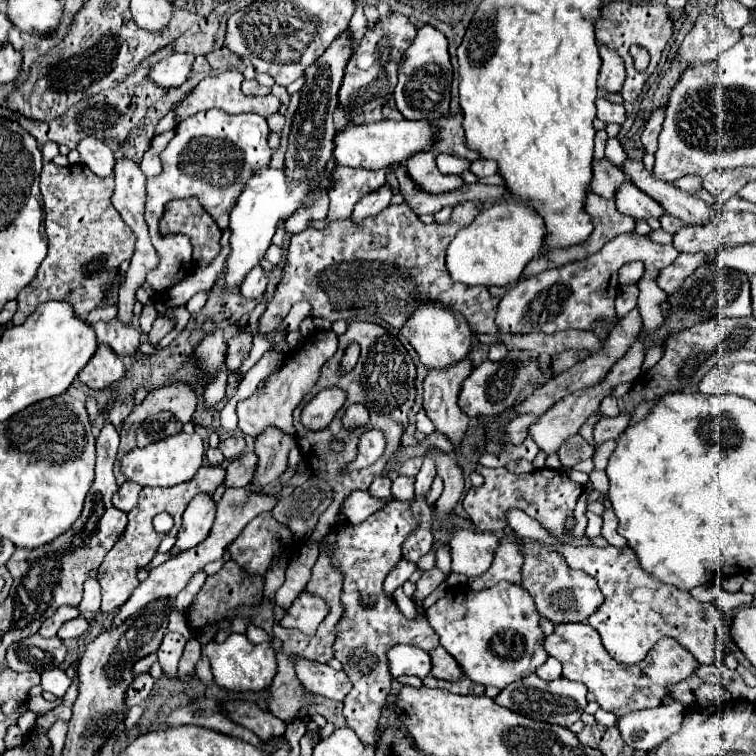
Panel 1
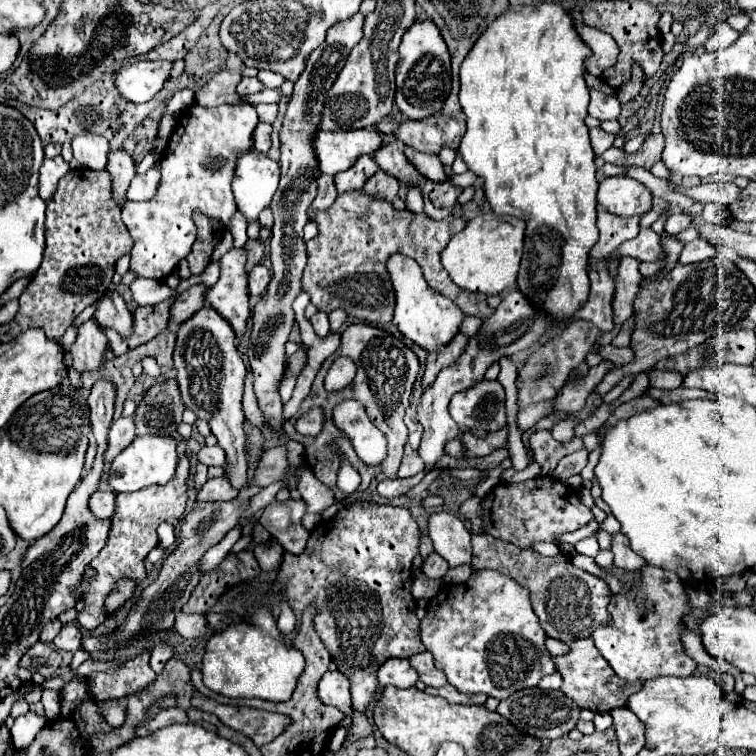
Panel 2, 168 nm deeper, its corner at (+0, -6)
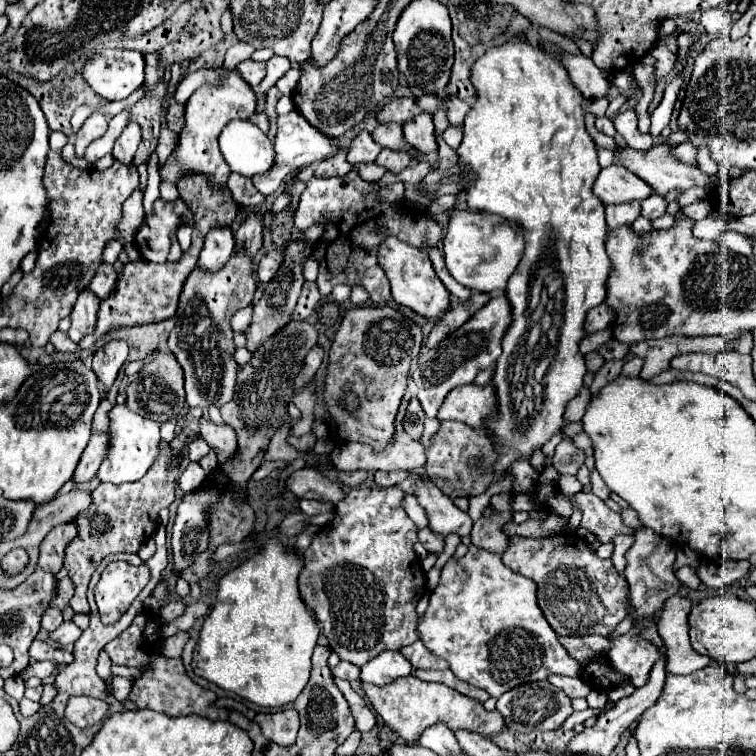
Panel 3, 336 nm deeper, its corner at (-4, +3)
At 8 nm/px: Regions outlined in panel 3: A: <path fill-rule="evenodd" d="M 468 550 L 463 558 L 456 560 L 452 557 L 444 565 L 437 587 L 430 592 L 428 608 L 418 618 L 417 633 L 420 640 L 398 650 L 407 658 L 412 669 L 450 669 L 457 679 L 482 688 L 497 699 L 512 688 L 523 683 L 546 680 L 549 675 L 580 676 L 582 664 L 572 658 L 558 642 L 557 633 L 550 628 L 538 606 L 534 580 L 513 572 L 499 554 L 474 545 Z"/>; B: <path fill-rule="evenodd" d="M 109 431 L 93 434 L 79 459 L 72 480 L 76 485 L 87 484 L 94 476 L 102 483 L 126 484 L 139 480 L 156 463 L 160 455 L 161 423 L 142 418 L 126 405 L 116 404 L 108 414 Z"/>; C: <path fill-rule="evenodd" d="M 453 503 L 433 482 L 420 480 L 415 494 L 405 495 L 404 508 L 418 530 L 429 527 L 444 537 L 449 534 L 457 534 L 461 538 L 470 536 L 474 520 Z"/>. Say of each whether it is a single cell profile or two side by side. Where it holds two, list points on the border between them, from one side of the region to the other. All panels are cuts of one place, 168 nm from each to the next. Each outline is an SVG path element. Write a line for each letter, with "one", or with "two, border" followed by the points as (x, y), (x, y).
A: two, border (420, 640), (429, 652), (441, 657), (448, 664), (448, 668)
B: two, border (109, 431), (108, 452), (102, 460), (96, 475)
C: two, border (414, 494), (417, 502), (426, 513), (429, 526)

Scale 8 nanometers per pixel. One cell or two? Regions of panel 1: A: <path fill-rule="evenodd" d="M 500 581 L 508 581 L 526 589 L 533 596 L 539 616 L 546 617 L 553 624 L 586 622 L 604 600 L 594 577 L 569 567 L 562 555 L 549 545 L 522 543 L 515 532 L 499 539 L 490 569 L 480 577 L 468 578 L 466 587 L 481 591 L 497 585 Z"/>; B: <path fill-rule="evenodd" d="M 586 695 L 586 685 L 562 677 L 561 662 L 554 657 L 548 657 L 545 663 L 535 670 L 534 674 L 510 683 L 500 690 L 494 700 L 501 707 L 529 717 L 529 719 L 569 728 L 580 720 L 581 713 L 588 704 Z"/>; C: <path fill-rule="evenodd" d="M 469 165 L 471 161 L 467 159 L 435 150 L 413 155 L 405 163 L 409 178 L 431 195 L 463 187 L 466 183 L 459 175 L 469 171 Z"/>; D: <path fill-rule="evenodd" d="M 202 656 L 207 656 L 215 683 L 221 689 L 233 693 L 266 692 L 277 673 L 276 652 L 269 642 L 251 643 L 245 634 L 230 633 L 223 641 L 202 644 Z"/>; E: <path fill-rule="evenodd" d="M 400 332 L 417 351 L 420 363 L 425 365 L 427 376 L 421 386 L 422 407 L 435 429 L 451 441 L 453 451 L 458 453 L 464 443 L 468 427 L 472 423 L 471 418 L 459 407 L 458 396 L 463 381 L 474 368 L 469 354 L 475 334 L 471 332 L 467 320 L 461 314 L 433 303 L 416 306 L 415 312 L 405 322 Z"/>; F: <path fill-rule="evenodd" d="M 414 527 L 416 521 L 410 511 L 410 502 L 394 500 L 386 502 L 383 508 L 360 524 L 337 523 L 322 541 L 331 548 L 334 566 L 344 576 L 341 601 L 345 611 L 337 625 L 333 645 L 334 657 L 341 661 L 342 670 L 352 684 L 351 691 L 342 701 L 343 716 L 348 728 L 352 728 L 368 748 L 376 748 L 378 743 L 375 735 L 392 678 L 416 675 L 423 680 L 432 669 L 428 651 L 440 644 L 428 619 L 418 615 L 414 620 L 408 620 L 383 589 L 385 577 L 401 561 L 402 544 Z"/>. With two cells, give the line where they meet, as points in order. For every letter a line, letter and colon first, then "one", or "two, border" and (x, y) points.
A: two, border (521, 542), (519, 549), (523, 561), (521, 563), (520, 585)
B: two, border (534, 674), (544, 680), (561, 676)
C: two, border (437, 152), (435, 154), (437, 169), (442, 173), (456, 173), (458, 175)
D: one
E: two, border (468, 357), (466, 356), (444, 368), (426, 371)
F: two, border (427, 651), (411, 644), (397, 644), (393, 646), (386, 653), (388, 670), (392, 677)

